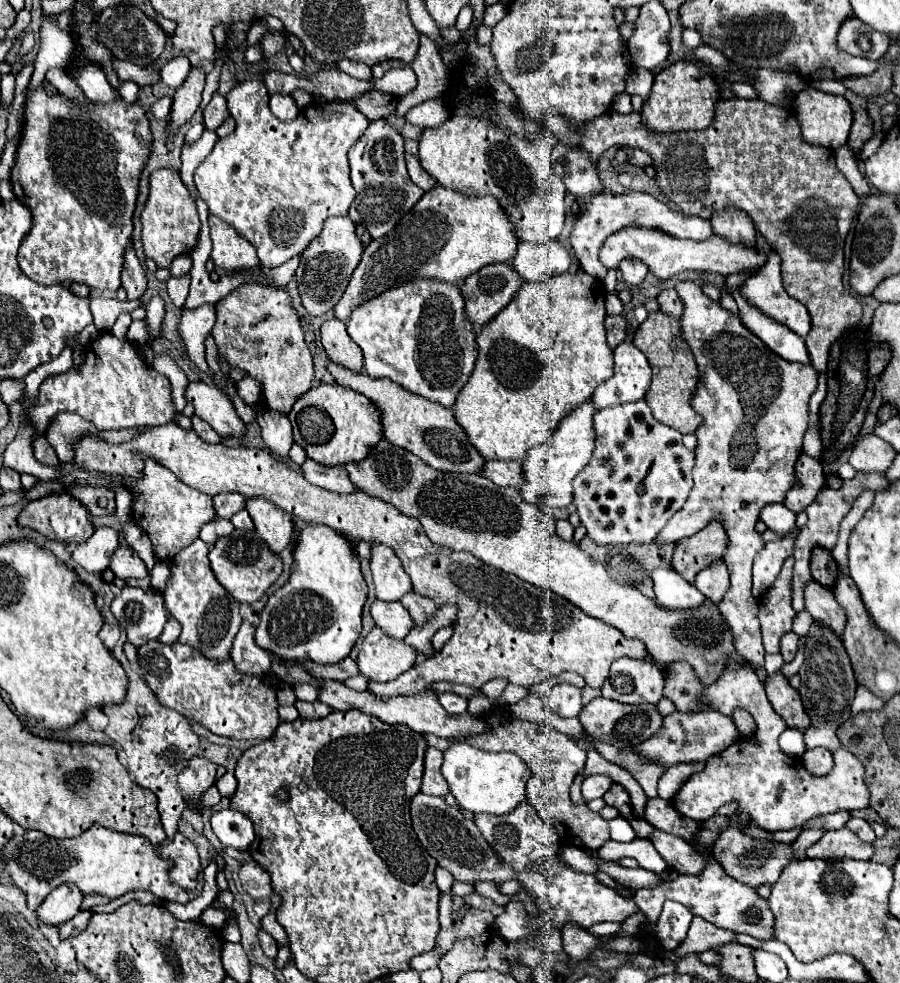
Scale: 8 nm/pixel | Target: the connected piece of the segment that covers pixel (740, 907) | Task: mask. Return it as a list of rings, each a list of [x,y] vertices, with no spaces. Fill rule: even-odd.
[[[708,862],[708,866],[700,874],[680,875],[672,882],[660,884],[658,888],[636,889],[628,898],[638,904],[638,908],[646,915],[650,924],[656,924],[665,900],[674,900],[684,904],[694,916],[700,916],[706,922],[712,922],[718,928],[750,934],[760,940],[772,938],[774,916],[768,908],[768,902],[760,898],[754,888],[740,884],[738,880],[728,876],[724,868],[720,868],[720,864],[716,862]]]

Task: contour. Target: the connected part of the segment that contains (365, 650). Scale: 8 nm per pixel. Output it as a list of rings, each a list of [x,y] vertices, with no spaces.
[[[380,628],[370,630],[356,660],[360,672],[374,682],[394,680],[412,668],[414,662],[416,652],[402,640],[386,636]]]

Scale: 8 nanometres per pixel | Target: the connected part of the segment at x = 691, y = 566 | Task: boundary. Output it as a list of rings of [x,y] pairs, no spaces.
[[[712,520],[700,532],[676,544],[672,556],[672,568],[692,584],[694,576],[700,570],[724,558],[726,548],[728,548],[728,532],[724,524],[720,524],[720,520]]]

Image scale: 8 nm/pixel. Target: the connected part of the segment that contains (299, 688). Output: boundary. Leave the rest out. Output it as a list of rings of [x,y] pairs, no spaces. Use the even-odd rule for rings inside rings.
[[[296,684],[294,686],[294,694],[298,700],[306,700],[306,702],[314,702],[318,696],[318,690],[312,684]]]

